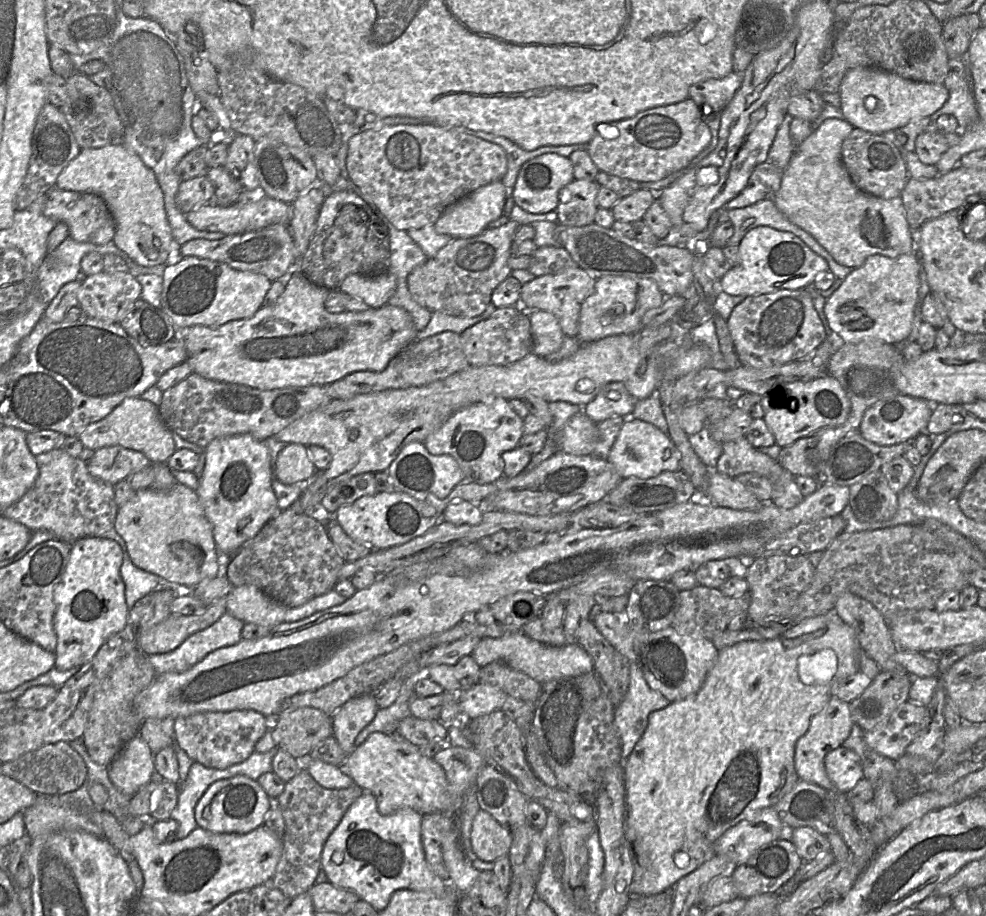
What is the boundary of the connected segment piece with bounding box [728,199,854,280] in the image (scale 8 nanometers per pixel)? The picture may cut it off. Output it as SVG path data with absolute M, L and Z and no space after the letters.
M765 199L747 207L729 210L728 215L734 226L734 234L730 238L733 245L739 245L750 230L758 226L769 226L779 231L790 232L800 238L813 252L827 261L828 271L836 278L844 280L854 269L837 263L811 234L790 222L778 210L773 199Z

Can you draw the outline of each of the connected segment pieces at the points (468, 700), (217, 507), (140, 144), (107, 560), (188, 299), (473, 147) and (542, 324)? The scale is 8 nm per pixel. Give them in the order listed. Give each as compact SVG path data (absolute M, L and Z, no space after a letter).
M478 683L470 689L458 693L457 701L463 718L473 720L501 709L507 696L496 686Z
M248 434L218 437L205 448L206 462L204 475L196 490L206 516L212 524L213 536L220 555L233 556L279 511L277 498L272 488L271 457L265 441Z
M117 8L116 26L104 45L87 55L69 55L71 60L87 57L87 61L100 60L105 63L102 71L86 76L110 93L124 126L124 147L138 155L155 174L163 192L174 240L181 246L193 239L220 240L226 236L221 232L194 228L176 205L176 194L182 182L178 175L180 160L198 147L218 143L230 145L234 138L221 126L211 132L208 143L203 143L193 132L191 124L197 112L197 96L189 84L182 56L161 25L146 16L131 18Z
M88 536L71 544L65 573L54 589L56 669L65 671L86 664L108 638L126 626L129 608L120 573L122 563L122 548L112 539Z
M194 256L183 257L176 264L167 265L163 273L161 309L177 329L192 326L218 327L227 322L251 318L264 304L272 282L264 275L239 271L229 265Z
M397 124L364 131L349 141L346 158L349 177L372 198L396 229L408 231L432 225L449 205L484 185L501 181L507 171L505 151L494 143L465 133L465 128L436 124Z
M527 311L533 339L532 352L547 358L562 345L564 333L559 320L547 311Z

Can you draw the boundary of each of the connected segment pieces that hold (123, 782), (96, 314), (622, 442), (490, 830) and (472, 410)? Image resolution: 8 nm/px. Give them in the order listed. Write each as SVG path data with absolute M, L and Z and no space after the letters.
M135 736L108 765L111 782L123 794L133 796L155 776L153 755L142 737Z
M102 271L83 276L77 294L78 307L90 317L119 323L141 292L141 284L129 271Z
M634 417L626 418L614 445L610 450L607 460L615 466L617 472L623 479L631 476L648 479L659 475L663 471L678 471L681 467L680 453L669 435L653 424Z
M480 810L472 822L470 842L473 852L479 859L494 862L508 854L512 835L490 814Z
M497 398L491 404L474 403L455 411L437 430L431 433L423 444L432 455L449 455L461 468L464 481L477 484L495 482L504 476L503 453L518 446L524 436L524 419L510 406L508 400Z

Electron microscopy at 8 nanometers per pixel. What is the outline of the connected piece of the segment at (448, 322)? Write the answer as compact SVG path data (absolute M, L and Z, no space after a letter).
M490 302L481 315L470 318L456 317L440 311L432 312L430 322L423 331L417 333L416 340L420 341L446 331L461 334L469 327L487 319L496 309L497 307Z

